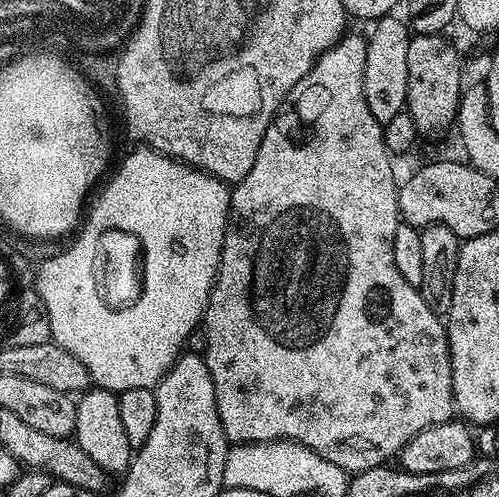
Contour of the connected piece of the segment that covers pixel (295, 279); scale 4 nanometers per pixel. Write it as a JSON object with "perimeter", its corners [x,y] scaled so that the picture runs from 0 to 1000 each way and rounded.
{"perimeter":[[[697,64],[679,76],[677,87],[659,95],[631,121],[619,151],[579,183],[579,191],[563,207],[559,225],[551,229],[549,239],[539,247],[531,264],[531,280],[523,280],[523,296],[515,304],[515,320],[507,320],[507,336],[499,336],[499,352],[491,360],[469,366],[463,380],[463,431],[455,435],[455,463],[447,483],[447,503],[439,523],[439,543],[431,555],[431,573],[423,581],[423,592],[415,604],[415,626],[411,632],[411,662],[415,654],[415,710],[411,724],[419,742],[427,746],[547,746],[555,755],[555,843],[559,843],[559,867],[555,887],[593,887],[643,915],[643,924],[659,924],[659,932],[675,932],[697,956],[729,952],[735,944],[758,944],[774,938],[782,924],[798,922],[808,903],[844,867],[852,867],[870,855],[882,855],[894,847],[906,845],[914,837],[912,805],[908,803],[908,746],[904,744],[904,708],[896,696],[896,656],[884,644],[882,632],[866,626],[860,610],[852,610],[848,592],[838,579],[820,569],[796,545],[796,529],[788,529],[788,471],[796,467],[796,457],[804,451],[800,433],[800,372],[792,364],[792,340],[784,334],[788,312],[772,296],[768,278],[768,254],[756,239],[747,239],[747,223],[739,223],[739,207],[731,207],[731,183],[727,181],[727,145],[731,143],[731,111],[735,109],[735,74],[729,68]]]}

